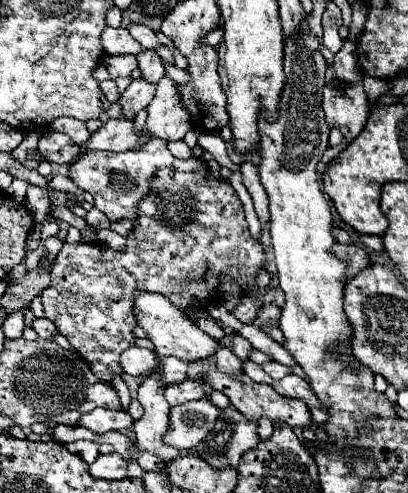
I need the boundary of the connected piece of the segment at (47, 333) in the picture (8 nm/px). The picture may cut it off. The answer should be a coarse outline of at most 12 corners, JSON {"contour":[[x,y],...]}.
{"contour":[[36,318],[32,328],[44,340],[54,340],[58,334],[54,322]]}

